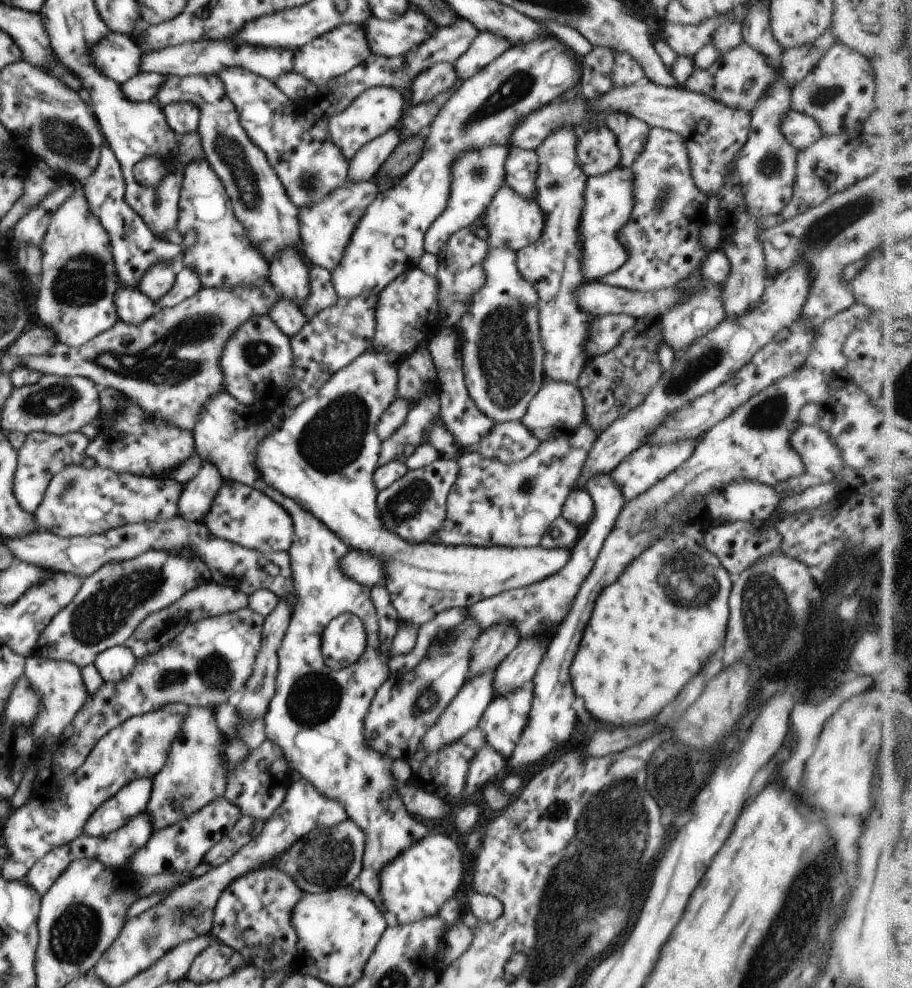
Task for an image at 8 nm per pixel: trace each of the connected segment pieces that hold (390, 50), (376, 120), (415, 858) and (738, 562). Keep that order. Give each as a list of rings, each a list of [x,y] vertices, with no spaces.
[[[413,7],[391,21],[372,15],[362,26],[371,52],[385,57],[397,57],[418,48],[438,28],[434,21]]]
[[[374,87],[365,90],[350,103],[350,106],[328,119],[328,130],[332,142],[350,160],[366,143],[385,135],[390,129],[394,129],[403,117],[406,108],[402,90],[390,87]]]
[[[428,834],[421,841],[412,843],[381,870],[379,873],[380,894],[385,910],[396,914],[400,925],[409,925],[426,917],[438,916],[438,911],[444,906],[444,902],[448,902],[462,886],[462,878],[464,878],[462,854],[455,839],[443,834]]]
[[[768,519],[765,521],[739,520],[718,526],[708,525],[704,531],[703,545],[718,557],[730,576],[735,577],[756,561],[781,552],[781,536],[775,525]]]

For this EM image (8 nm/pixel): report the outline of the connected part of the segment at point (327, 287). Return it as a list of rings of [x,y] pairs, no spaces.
[[[310,264],[309,281],[311,295],[305,301],[305,304],[300,307],[308,319],[312,318],[320,310],[332,306],[338,300],[331,272],[328,269]]]

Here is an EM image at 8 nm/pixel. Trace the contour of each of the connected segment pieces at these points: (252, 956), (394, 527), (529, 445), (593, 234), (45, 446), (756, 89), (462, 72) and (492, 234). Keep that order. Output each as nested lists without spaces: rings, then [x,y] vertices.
[[[278,867],[250,871],[238,877],[218,899],[210,934],[239,954],[240,963],[270,972],[286,969],[297,954],[297,932],[291,921],[295,904],[303,897],[296,881]]]
[[[438,457],[432,464],[419,469],[409,469],[388,488],[379,490],[377,505],[381,512],[382,524],[402,538],[421,543],[443,527],[447,515],[447,496],[459,475],[456,459]]]
[[[521,422],[498,423],[478,444],[465,446],[463,452],[477,452],[507,465],[528,458],[541,442]]]
[[[614,167],[610,172],[587,178],[585,203],[579,222],[579,235],[583,242],[581,255],[585,280],[600,280],[620,268],[629,257],[617,234],[629,221],[631,210],[634,208],[633,180],[631,167]]]
[[[46,431],[28,433],[26,440],[17,450],[17,469],[15,472],[13,491],[19,505],[27,512],[33,513],[44,498],[50,479],[64,467],[82,465],[87,457],[86,449],[90,438],[80,431],[65,435],[53,435]]]
[[[742,42],[739,47],[729,50],[727,53],[722,53],[708,69],[700,70],[696,68],[684,86],[691,91],[708,95],[729,107],[742,108],[751,112],[755,102],[758,102],[758,99],[774,79],[775,70],[769,60],[749,44]]]
[[[478,33],[468,50],[454,62],[457,77],[464,82],[479,70],[495,62],[498,55],[510,48],[509,42],[492,33]]]
[[[506,184],[496,192],[481,220],[486,226],[484,233],[490,248],[510,247],[515,251],[536,242],[542,236],[545,225],[543,210],[535,197],[522,196]]]

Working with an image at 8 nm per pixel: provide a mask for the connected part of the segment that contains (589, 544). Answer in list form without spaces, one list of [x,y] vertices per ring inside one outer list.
[[[607,473],[602,478],[594,478],[584,484],[588,494],[594,498],[593,517],[584,526],[577,543],[571,548],[570,558],[556,574],[542,579],[530,586],[504,591],[492,598],[477,602],[467,608],[468,616],[480,627],[482,632],[496,625],[513,625],[516,627],[520,639],[528,639],[539,633],[554,634],[558,625],[567,617],[572,608],[577,592],[586,577],[592,572],[595,560],[598,558],[600,549],[611,533],[614,522],[617,521],[620,509],[624,504],[624,497],[617,485],[617,480]]]

